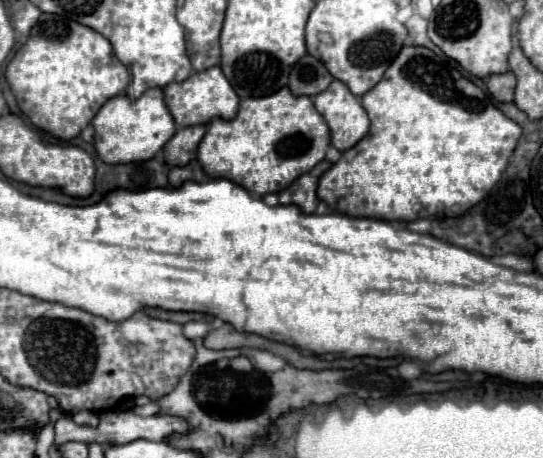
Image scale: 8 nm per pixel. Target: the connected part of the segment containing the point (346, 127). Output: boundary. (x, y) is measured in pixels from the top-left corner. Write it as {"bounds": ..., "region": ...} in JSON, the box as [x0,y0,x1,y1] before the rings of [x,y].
{"bounds":[314,79,370,151],"region":[[[334,79],[326,91],[318,93],[314,97],[314,107],[326,119],[332,147],[338,151],[354,147],[370,127],[366,111],[342,81]]]}

